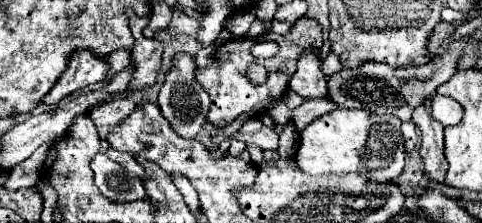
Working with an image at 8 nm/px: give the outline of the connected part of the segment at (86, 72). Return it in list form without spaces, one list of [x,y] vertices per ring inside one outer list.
[[[79,50],[75,58],[71,58],[71,66],[67,68],[67,74],[59,78],[59,82],[53,86],[53,90],[43,98],[45,106],[59,104],[65,96],[73,94],[79,88],[91,86],[95,82],[103,82],[107,74],[107,62],[103,58],[95,58],[93,54],[87,54],[87,50]]]

